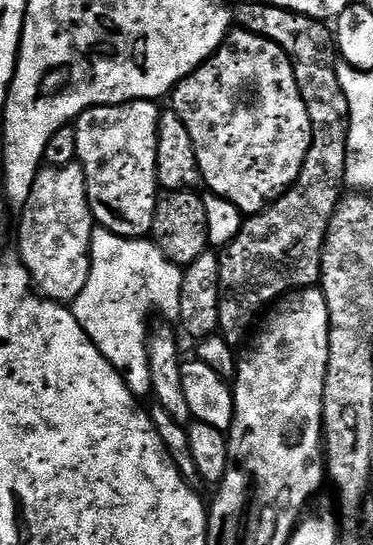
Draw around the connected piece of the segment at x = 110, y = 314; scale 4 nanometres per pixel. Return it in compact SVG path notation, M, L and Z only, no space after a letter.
M95 228L89 243L91 267L88 268L88 278L85 280L84 287L73 301L75 319L81 324L83 331L91 337L91 343L105 357L115 360L125 357L126 354L135 354L132 358L121 362L122 369L142 371L146 365L146 357L143 355L145 350L143 306L160 306L163 310L178 311L179 292L183 287L183 270L171 262L154 241L151 243L151 240L122 238L108 230Z

